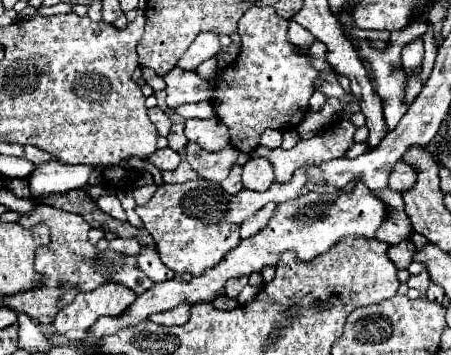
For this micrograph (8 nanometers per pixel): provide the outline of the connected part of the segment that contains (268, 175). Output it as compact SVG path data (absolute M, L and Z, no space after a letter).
M258 157L258 159L250 159L244 165L242 183L250 191L266 191L272 185L272 181L274 181L274 167L268 163L268 159Z

